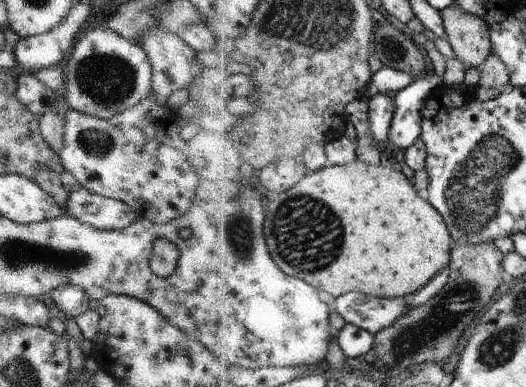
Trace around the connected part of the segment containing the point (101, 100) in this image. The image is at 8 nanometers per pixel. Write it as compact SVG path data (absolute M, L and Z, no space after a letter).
M102 24L78 39L65 66L62 93L71 109L108 120L146 100L152 93L152 79L153 68L142 47Z

